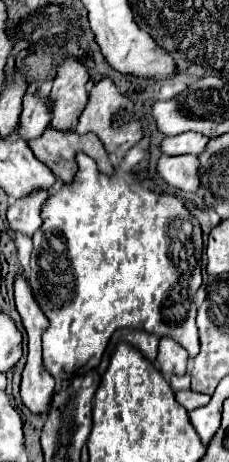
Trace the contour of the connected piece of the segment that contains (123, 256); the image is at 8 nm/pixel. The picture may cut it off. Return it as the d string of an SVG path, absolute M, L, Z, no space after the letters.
M77 154L77 162L79 162L79 172L77 172L75 182L69 184L69 186L61 186L55 194L51 194L47 198L47 202L43 206L43 226L33 236L29 286L33 290L33 296L35 296L37 304L41 306L43 314L49 320L49 326L43 332L43 366L45 366L45 370L55 380L69 380L73 376L79 376L79 374L85 374L85 372L93 370L99 364L99 358L103 356L111 334L115 330L119 330L119 328L141 328L141 330L145 330L149 334L157 334L159 338L169 336L177 344L181 344L189 352L189 357L193 358L199 352L200 348L197 326L195 326L197 306L193 304L195 292L201 286L201 252L203 252L203 240L201 240L201 226L199 226L199 222L183 206L183 200L179 200L177 196L171 196L171 194L155 194L155 192L143 188L139 184L139 180L135 180L133 174L123 174L117 166L115 166L115 176L105 176L105 174L101 174L97 170L95 160L87 158L85 154Z

